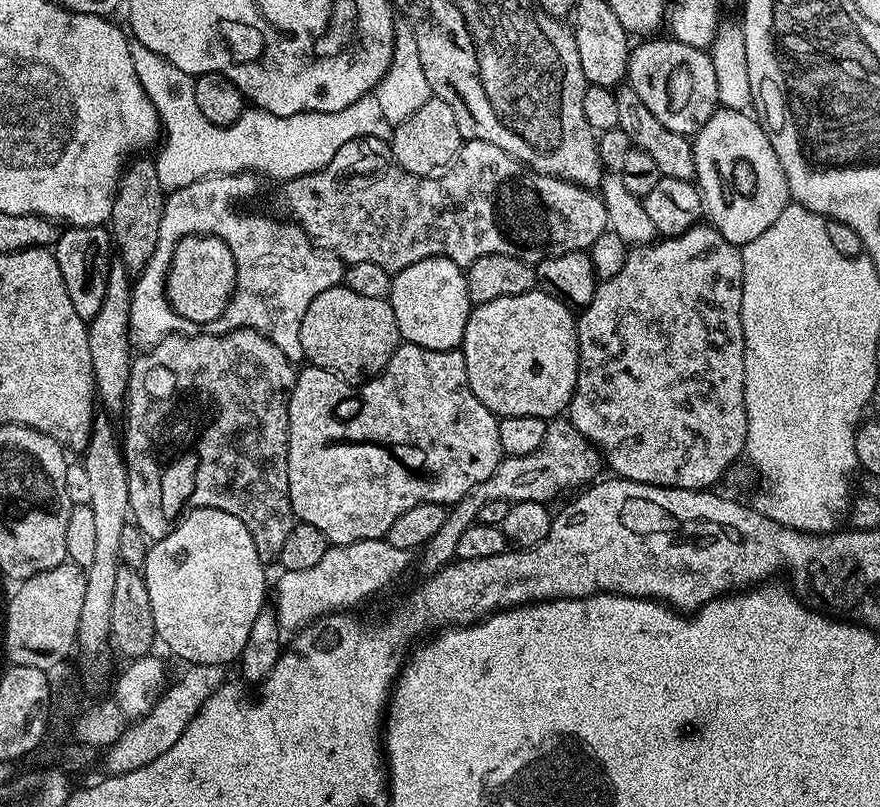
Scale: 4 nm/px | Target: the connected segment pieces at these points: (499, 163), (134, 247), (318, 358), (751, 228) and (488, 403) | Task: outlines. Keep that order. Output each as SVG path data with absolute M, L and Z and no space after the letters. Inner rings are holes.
M373 136L354 138L354 142L346 142L346 146L342 146L342 150L338 150L338 154L334 154L334 158L330 158L330 162L322 170L283 181L282 188L284 188L284 208L289 212L285 213L300 225L317 248L323 252L333 252L338 259L344 261L345 265L354 262L374 262L374 266L382 266L382 270L386 270L389 274L406 270L406 266L414 266L414 262L422 262L422 258L431 256L445 256L450 258L450 262L467 266L473 264L478 258L486 258L486 254L510 254L510 258L518 258L522 262L535 266L551 256L585 251L591 248L593 242L598 239L598 234L609 231L608 211L604 201L595 191L579 188L576 184L559 180L553 176L538 174L527 164L506 154L506 150L498 150L498 146L481 140L463 141L456 159L439 174L415 176L402 170L402 166L396 164L396 159L392 156L392 145L388 140L379 140Z
M140 154L127 161L120 173L120 185L116 187L116 197L112 203L110 236L114 241L114 252L119 263L126 266L129 274L138 274L150 262L154 246L158 246L158 230L162 230L162 214L166 190L158 182L156 161L147 155Z
M343 286L322 290L322 294L318 294L310 306L306 306L306 314L302 314L300 341L304 351L303 359L311 367L321 368L349 382L363 382L379 376L390 362L394 350L402 343L394 310L387 299L366 298Z
M717 107L716 113L695 132L692 150L695 183L700 189L704 212L711 227L718 229L722 238L726 238L726 242L737 246L754 242L758 234L766 234L766 230L774 226L778 214L782 214L782 210L790 203L790 197L786 174L782 174L782 162L778 162L778 154L774 154L774 146L770 146L770 138L764 133L763 123L748 112Z
M533 290L526 294L512 294L510 298L494 298L494 302L477 304L468 316L466 330L464 331L464 342L462 351L466 362L466 374L470 378L470 390L490 411L502 416L542 416L545 418L556 418L567 409L570 398L574 394L574 386L578 378L578 342L576 341L576 321L573 309L564 304L558 298L539 290Z

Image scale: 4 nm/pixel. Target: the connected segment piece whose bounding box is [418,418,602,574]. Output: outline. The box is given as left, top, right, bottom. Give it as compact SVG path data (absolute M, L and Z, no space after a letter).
M566 418L553 419L546 430L546 438L542 438L542 446L538 446L534 454L504 456L494 474L486 478L486 482L478 482L474 490L470 490L458 503L445 511L438 534L434 534L434 538L430 538L430 542L425 544L419 553L418 564L420 560L421 570L424 574L439 572L456 559L458 537L462 535L462 530L466 530L466 526L474 523L478 510L482 510L486 502L506 500L514 504L518 502L548 504L555 496L560 496L571 488L580 490L589 482L595 481L601 475L600 468L602 469L602 457L595 446L585 436L578 434L578 430Z

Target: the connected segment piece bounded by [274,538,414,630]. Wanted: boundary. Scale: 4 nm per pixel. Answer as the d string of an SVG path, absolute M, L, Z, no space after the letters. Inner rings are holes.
M387 538L383 540L363 540L353 544L333 544L326 554L310 570L281 571L276 580L276 605L274 611L281 629L299 630L307 628L313 620L322 616L352 610L355 604L363 602L367 596L383 590L392 584L414 560L412 552L399 546L390 546Z

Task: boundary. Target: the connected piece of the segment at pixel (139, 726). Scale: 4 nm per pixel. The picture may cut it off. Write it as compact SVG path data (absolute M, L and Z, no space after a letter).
M188 664L185 672L176 681L165 687L164 694L141 720L135 720L115 742L108 745L104 756L104 772L110 776L121 776L130 770L138 770L142 766L150 766L154 758L162 758L178 738L190 726L192 719L198 714L198 710L219 690L225 683L225 669L219 664Z

